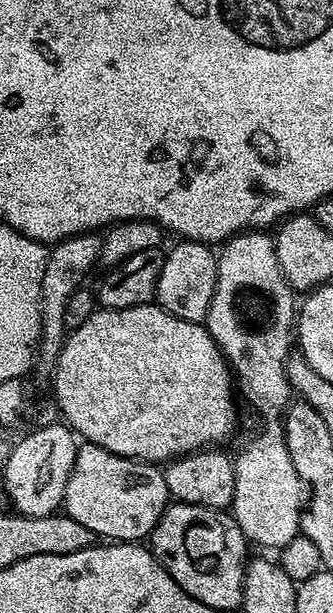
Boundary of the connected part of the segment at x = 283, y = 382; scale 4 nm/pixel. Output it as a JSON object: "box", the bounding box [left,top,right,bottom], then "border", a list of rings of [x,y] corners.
{"box":[206,230,302,548],"border":[[[259,230],[236,234],[219,247],[216,287],[206,325],[238,379],[238,390],[265,418],[264,427],[234,454],[234,500],[230,513],[249,543],[282,548],[300,533],[302,491],[286,448],[282,415],[290,402],[286,368],[294,342],[298,298],[278,264],[273,235]]]}

